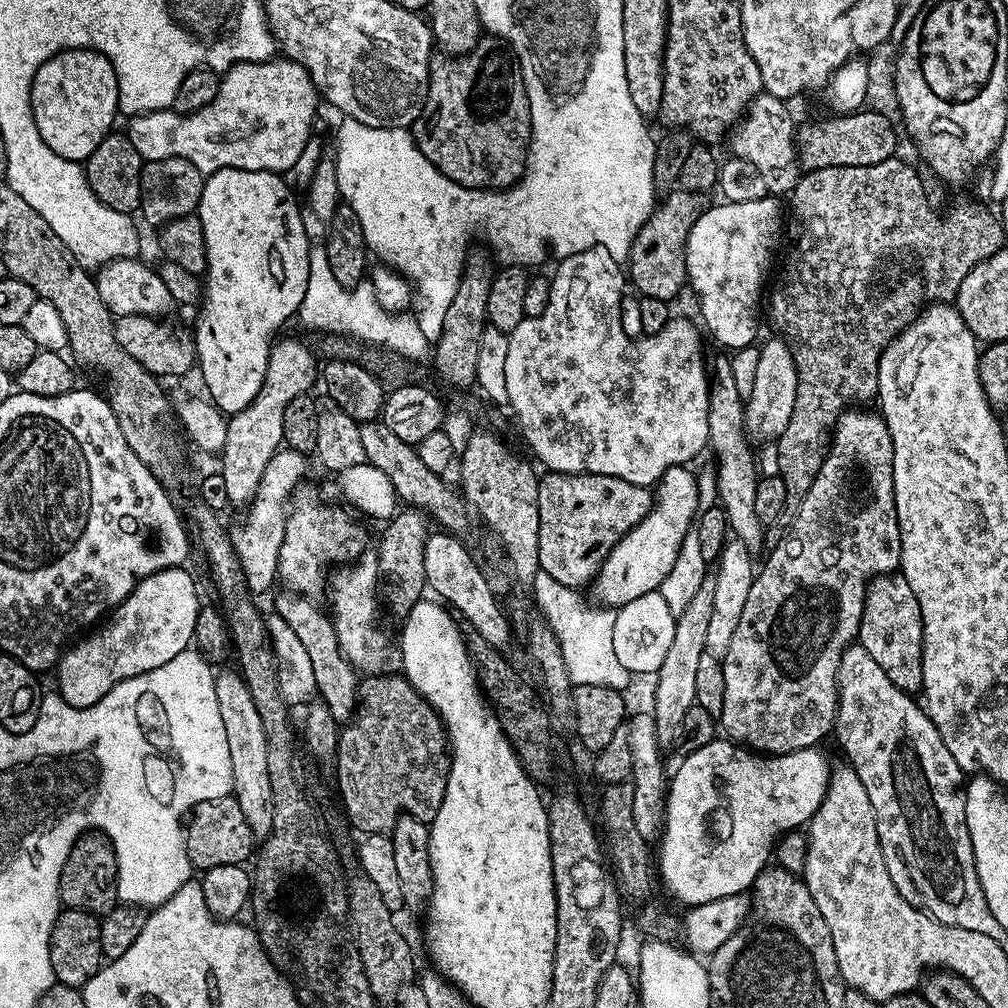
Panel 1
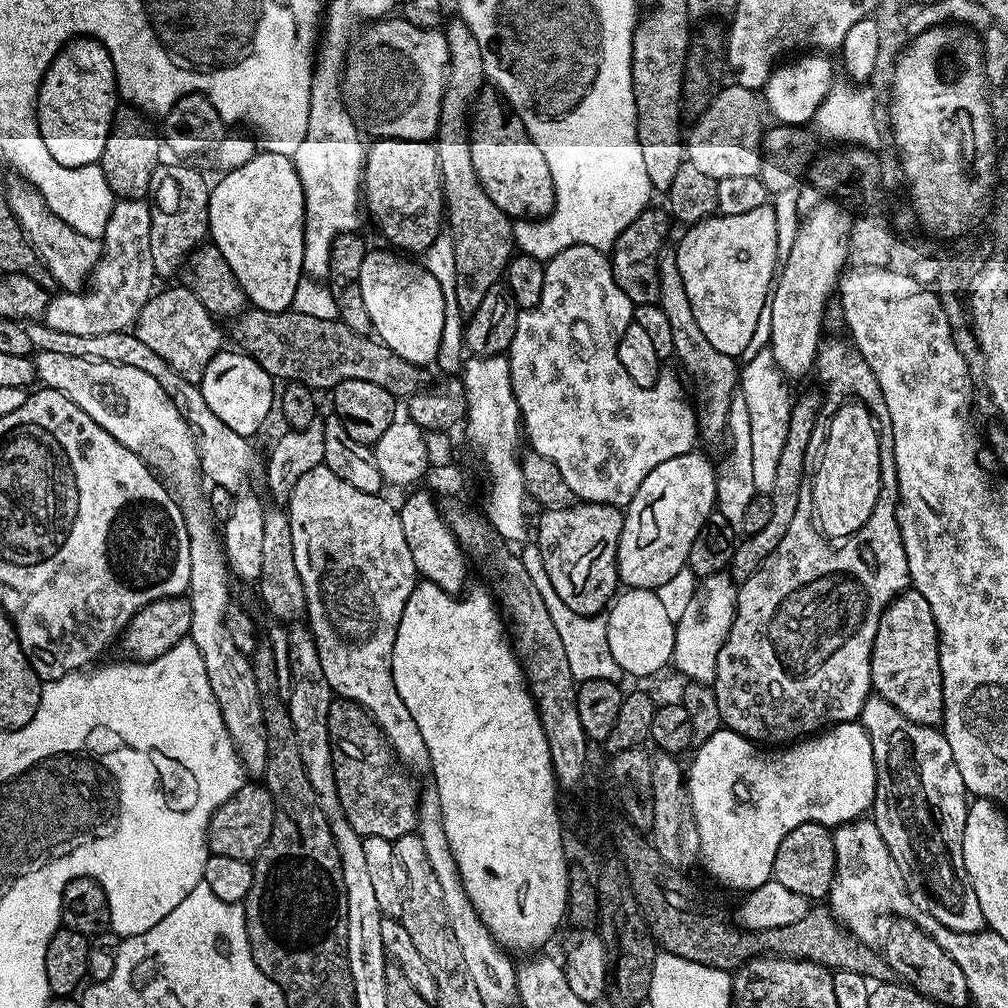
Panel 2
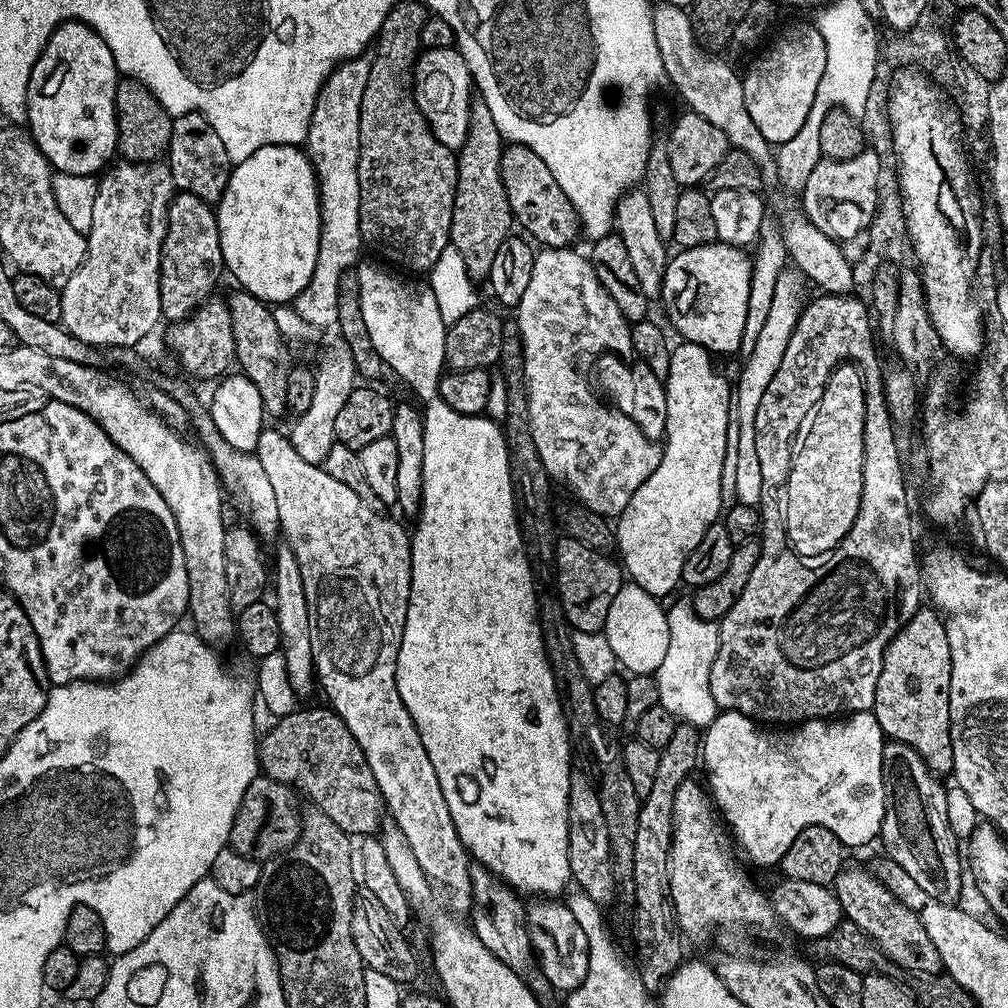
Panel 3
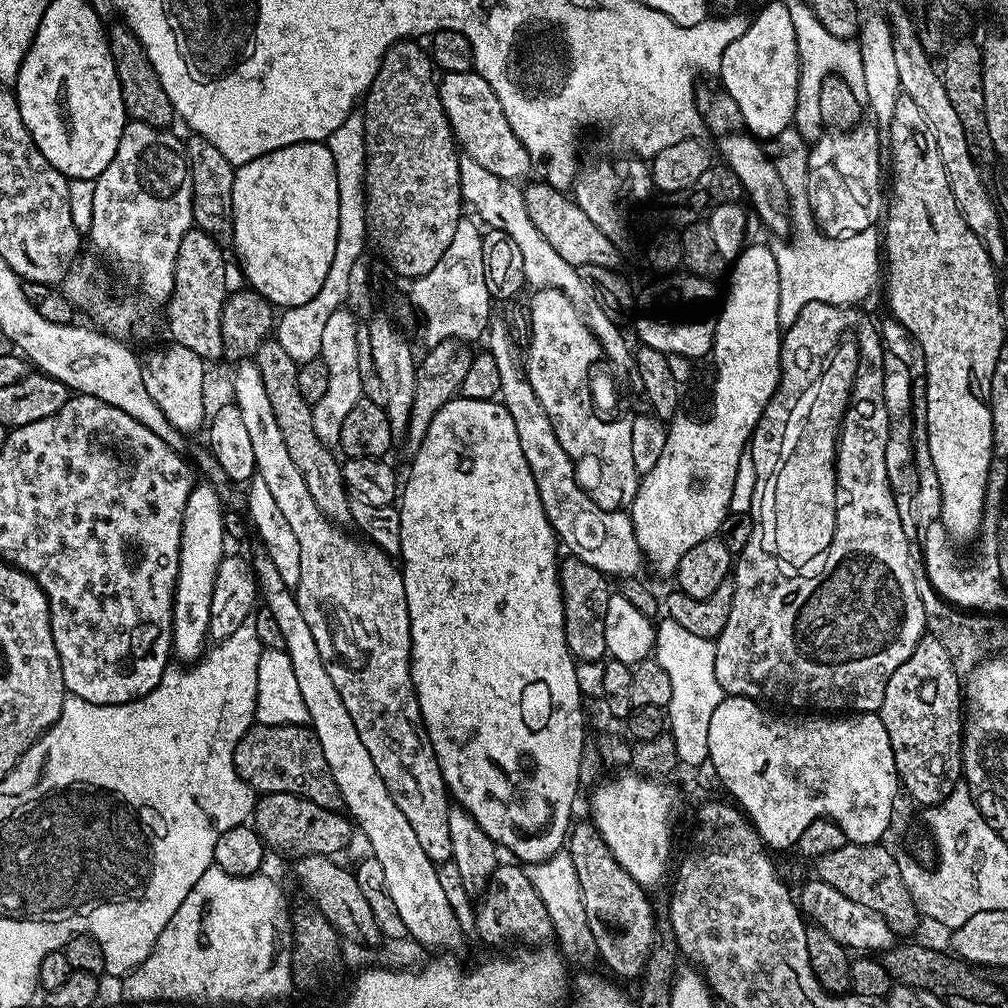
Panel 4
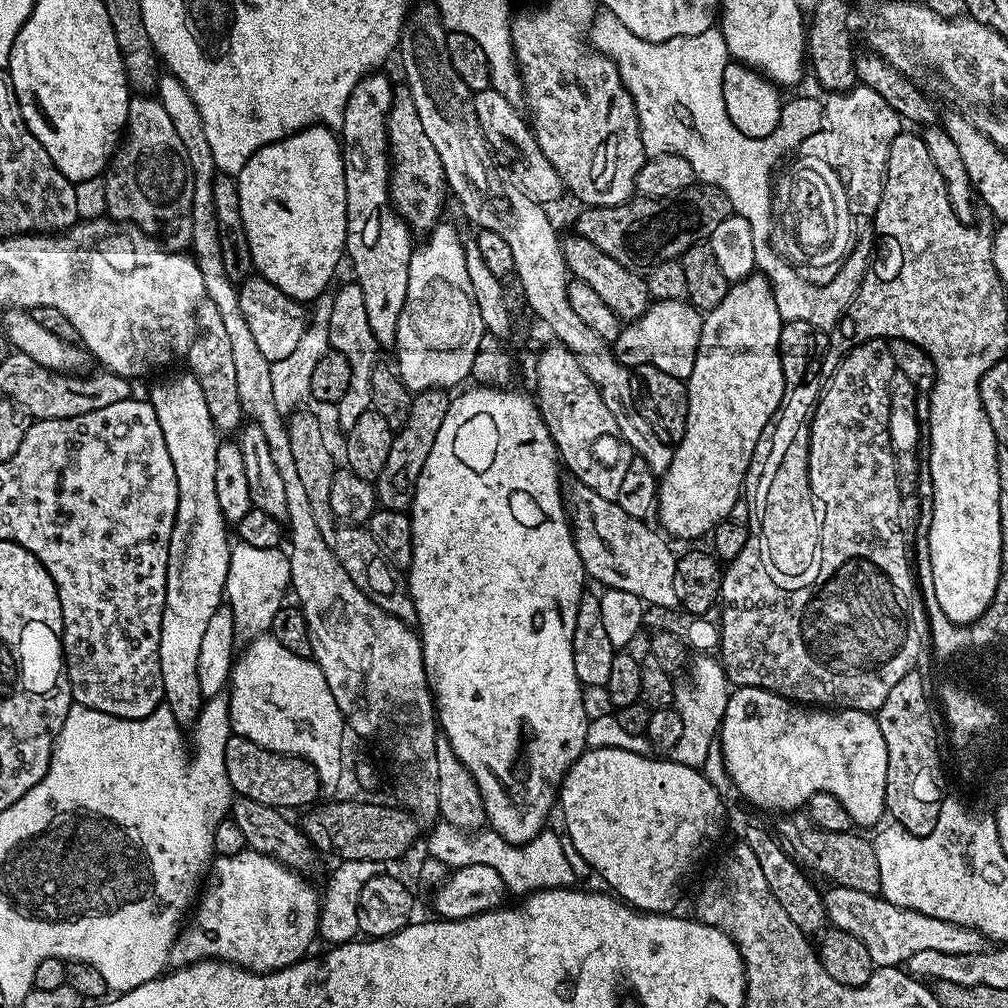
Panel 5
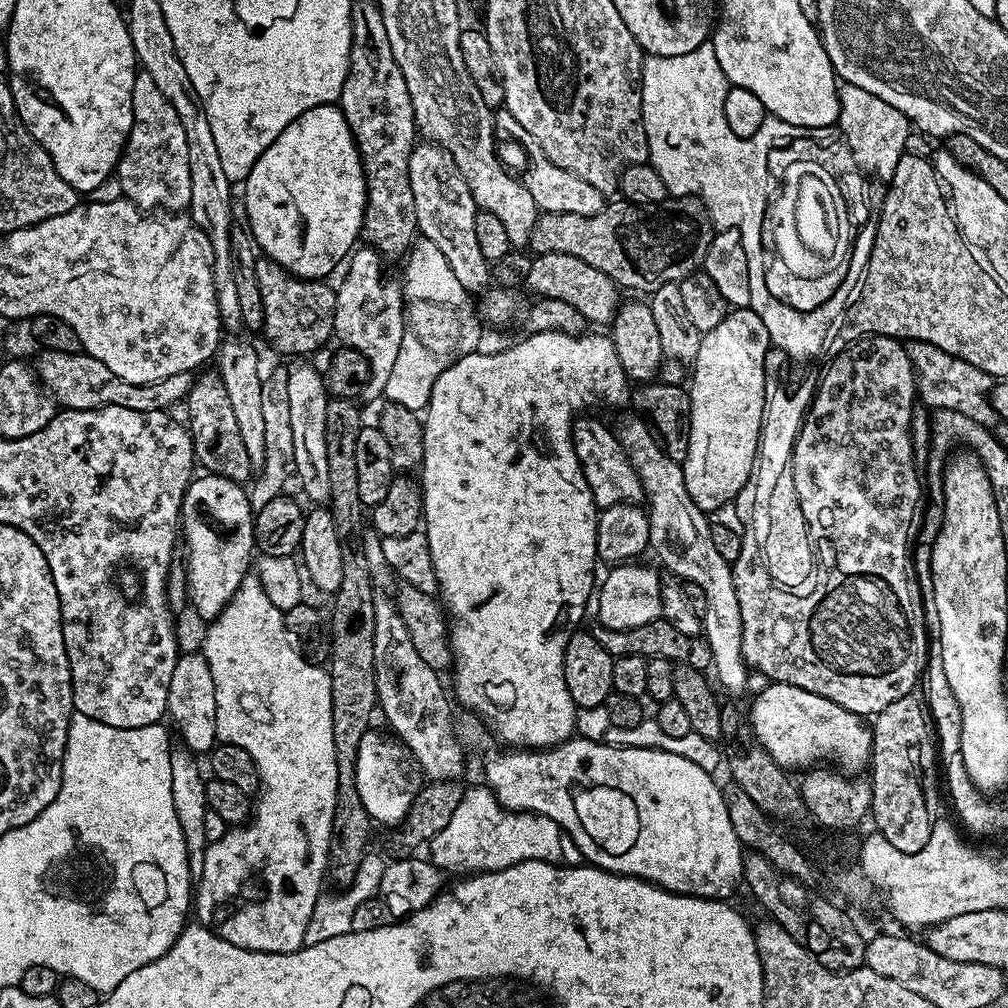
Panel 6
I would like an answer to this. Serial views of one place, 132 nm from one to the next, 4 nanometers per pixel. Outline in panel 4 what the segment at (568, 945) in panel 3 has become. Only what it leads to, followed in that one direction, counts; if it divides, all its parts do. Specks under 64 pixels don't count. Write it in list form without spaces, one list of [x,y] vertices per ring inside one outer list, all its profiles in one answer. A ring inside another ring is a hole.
[[[501,862],[496,865],[492,881],[479,897],[476,932],[488,944],[500,944],[503,940],[525,940],[528,946],[543,945],[554,936],[550,914],[542,898],[538,898],[538,890],[534,890],[527,871],[519,863],[511,863]]]

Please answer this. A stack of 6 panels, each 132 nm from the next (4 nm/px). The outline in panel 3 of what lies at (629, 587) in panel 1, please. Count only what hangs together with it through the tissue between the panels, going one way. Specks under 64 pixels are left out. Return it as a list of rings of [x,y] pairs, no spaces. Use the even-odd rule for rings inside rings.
[[[680,342],[678,344],[678,346],[675,345],[672,348],[672,353],[670,354],[670,370],[664,380],[664,393],[666,394],[666,430],[664,431],[663,439],[665,441],[672,441],[668,445],[666,443],[663,445],[660,461],[654,470],[654,474],[650,474],[650,478],[646,478],[646,482],[642,482],[642,486],[638,486],[638,490],[634,490],[634,494],[630,498],[626,510],[618,517],[614,524],[616,547],[618,549],[618,556],[619,554],[621,556],[619,556],[619,559],[622,561],[623,571],[627,575],[628,572],[632,575],[629,576],[631,583],[636,584],[642,590],[646,590],[646,594],[657,598],[668,596],[676,587],[681,587],[683,564],[687,560],[688,552],[694,550],[699,542],[701,542],[703,535],[706,534],[706,530],[709,530],[712,524],[717,523],[721,519],[722,507],[720,508],[720,503],[725,503],[726,500],[722,494],[722,474],[720,472],[723,470],[724,463],[726,462],[726,450],[728,449],[728,437],[730,435],[730,429],[728,429],[728,420],[730,424],[730,384],[728,386],[727,382],[712,369],[713,357],[708,350],[700,345],[687,342]]]

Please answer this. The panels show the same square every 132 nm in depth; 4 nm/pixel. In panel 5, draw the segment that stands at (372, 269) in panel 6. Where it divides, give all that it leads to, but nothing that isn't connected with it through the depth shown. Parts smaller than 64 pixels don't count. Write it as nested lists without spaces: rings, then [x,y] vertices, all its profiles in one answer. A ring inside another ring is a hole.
[[[348,282],[334,292],[328,329],[331,351],[346,354],[346,362],[350,362],[350,387],[334,408],[341,429],[347,430],[350,426],[354,426],[354,422],[358,422],[358,418],[362,418],[362,414],[366,414],[371,409],[370,374],[374,374],[378,363],[376,357],[378,345],[374,338],[374,330],[370,330],[370,318],[366,318],[366,302],[362,299],[362,290],[355,282]]]

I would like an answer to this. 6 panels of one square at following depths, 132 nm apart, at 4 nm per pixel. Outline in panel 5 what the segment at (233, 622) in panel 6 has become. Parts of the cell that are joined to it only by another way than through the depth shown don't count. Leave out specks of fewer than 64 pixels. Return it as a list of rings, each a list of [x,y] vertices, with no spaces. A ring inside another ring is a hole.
[[[271,634],[255,637],[245,648],[233,663],[232,696],[227,697],[233,733],[270,752],[308,760],[316,767],[321,785],[334,787],[344,772],[346,725],[315,659],[290,654]],[[260,852],[217,855],[195,905],[196,913],[194,908],[192,921],[190,916],[170,950],[169,965],[177,969],[200,960],[227,960],[249,972],[263,974],[299,964],[309,955],[312,939],[317,939],[321,907],[318,892],[316,896],[300,875]]]

